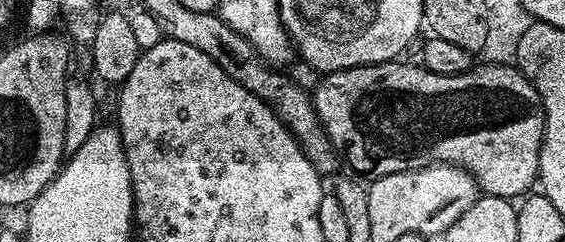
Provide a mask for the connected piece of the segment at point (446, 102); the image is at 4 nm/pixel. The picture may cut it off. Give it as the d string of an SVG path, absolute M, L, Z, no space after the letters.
M405 61L335 70L326 73L312 91L320 126L336 153L349 161L354 170L350 171L362 179L372 180L424 166L460 166L485 194L510 200L524 195L530 189L528 186L539 178L539 152L545 131L541 97L528 78L513 64L477 64L462 74L443 76L426 70L424 65L412 66Z

